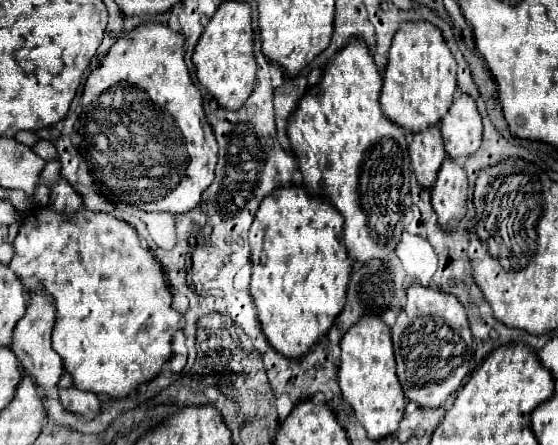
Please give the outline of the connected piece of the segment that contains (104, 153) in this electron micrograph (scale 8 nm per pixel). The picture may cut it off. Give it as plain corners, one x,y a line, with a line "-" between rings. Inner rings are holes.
142,23
118,39
100,67
86,79
78,135
82,137
80,155
90,165
94,187
110,203
130,205
150,213
168,211
178,215
192,211
202,201
204,189
214,181
218,143
206,121
202,95
184,63
184,35
164,23

